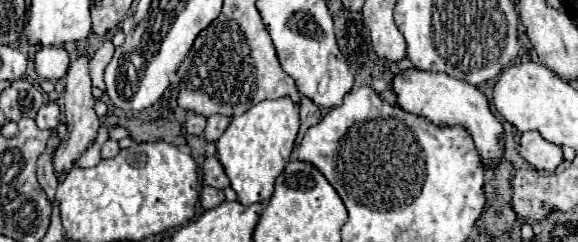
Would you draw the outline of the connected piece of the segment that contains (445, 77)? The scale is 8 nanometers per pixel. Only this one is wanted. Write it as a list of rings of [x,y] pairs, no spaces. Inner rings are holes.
[[[407,68],[407,70],[401,70],[393,78],[393,92],[397,96],[397,104],[405,112],[423,116],[437,126],[449,126],[449,124],[465,126],[471,132],[473,142],[475,142],[487,170],[493,168],[493,164],[503,156],[503,144],[501,144],[503,126],[493,116],[493,112],[489,108],[489,100],[479,92],[479,88],[475,88],[463,80],[451,78],[449,74],[443,74],[443,72],[423,72],[417,68]]]

